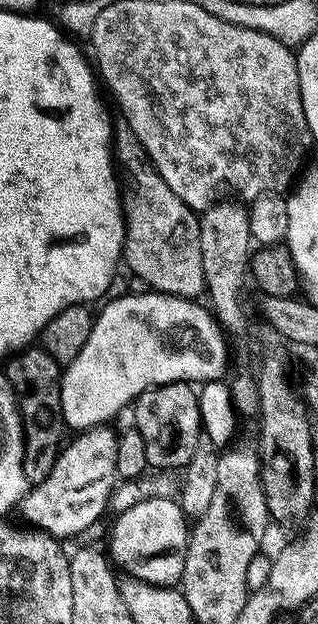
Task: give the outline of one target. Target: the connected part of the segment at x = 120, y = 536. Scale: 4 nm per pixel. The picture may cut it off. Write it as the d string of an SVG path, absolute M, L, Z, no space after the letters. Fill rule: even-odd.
M174 497L142 500L127 511L119 512L115 519L117 519L116 522L111 526L109 554L114 565L116 567L119 565L123 569L124 575L154 586L175 586L181 582L182 569L185 568L189 519L183 514L180 503Z

